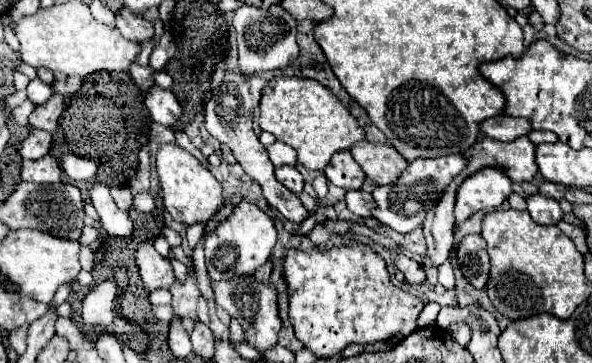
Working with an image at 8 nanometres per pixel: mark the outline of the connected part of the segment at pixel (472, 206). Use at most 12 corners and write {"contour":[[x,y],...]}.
{"contour":[[485,168],[457,190],[455,224],[499,208],[513,192],[497,168]]}

